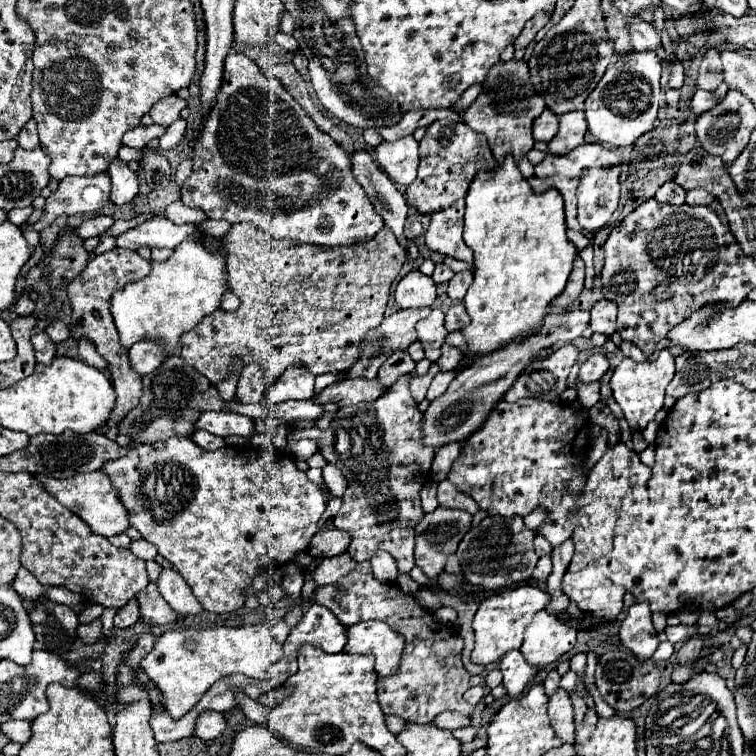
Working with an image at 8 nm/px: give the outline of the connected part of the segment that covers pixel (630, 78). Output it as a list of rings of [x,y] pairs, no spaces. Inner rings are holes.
[[[631,52],[625,64],[615,62],[607,68],[597,88],[585,100],[585,116],[589,132],[609,146],[633,146],[637,138],[655,128],[657,108],[661,100],[661,62],[653,52]]]

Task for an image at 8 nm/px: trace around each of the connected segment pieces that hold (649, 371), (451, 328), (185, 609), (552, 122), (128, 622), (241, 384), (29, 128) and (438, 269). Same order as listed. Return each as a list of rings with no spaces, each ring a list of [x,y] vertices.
[[[667,348],[661,350],[653,362],[635,362],[631,358],[623,358],[623,362],[615,368],[609,382],[613,388],[613,398],[621,406],[623,416],[627,418],[633,430],[645,430],[647,424],[655,418],[655,414],[663,408],[665,388],[669,380],[673,380],[673,376],[675,376],[675,360]]]
[[[463,304],[451,306],[449,312],[447,312],[447,316],[445,316],[445,328],[447,328],[447,332],[457,332],[457,330],[461,330],[467,324],[469,324],[469,314],[467,314],[465,306]]]
[[[163,570],[159,580],[159,592],[167,600],[167,604],[179,614],[179,616],[199,616],[203,612],[203,606],[187,586],[187,582],[181,578],[179,572]]]
[[[545,108],[545,112],[533,124],[533,138],[549,142],[557,134],[557,130],[559,130],[559,118],[557,118],[557,114],[551,112],[549,108]]]
[[[129,600],[129,604],[125,604],[125,608],[121,608],[115,614],[115,628],[129,628],[139,620],[139,604],[133,600]]]
[[[249,364],[243,368],[239,382],[237,382],[237,394],[235,398],[241,404],[259,404],[265,396],[265,380],[261,380],[261,366]]]
[[[29,120],[29,122],[23,126],[23,130],[21,130],[19,136],[17,136],[17,142],[19,142],[19,146],[21,146],[23,150],[35,150],[35,148],[37,148],[39,136],[37,136],[37,124],[35,124],[35,120]]]
[[[445,264],[435,266],[432,279],[436,284],[448,282],[454,276],[454,272]]]

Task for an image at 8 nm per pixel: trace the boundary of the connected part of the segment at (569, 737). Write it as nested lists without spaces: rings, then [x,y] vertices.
[[[561,688],[549,698],[549,718],[551,718],[551,726],[553,726],[555,734],[563,742],[573,744],[573,740],[575,740],[573,704],[571,704],[569,694],[565,690],[561,690]]]

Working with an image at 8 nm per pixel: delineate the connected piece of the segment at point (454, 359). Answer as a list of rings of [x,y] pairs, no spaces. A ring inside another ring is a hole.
[[[443,344],[441,352],[443,352],[443,354],[441,354],[441,358],[437,360],[439,368],[441,368],[441,370],[455,370],[455,368],[459,366],[461,358],[463,358],[461,350],[459,350],[459,348],[455,348],[455,346],[449,346],[449,344]]]

